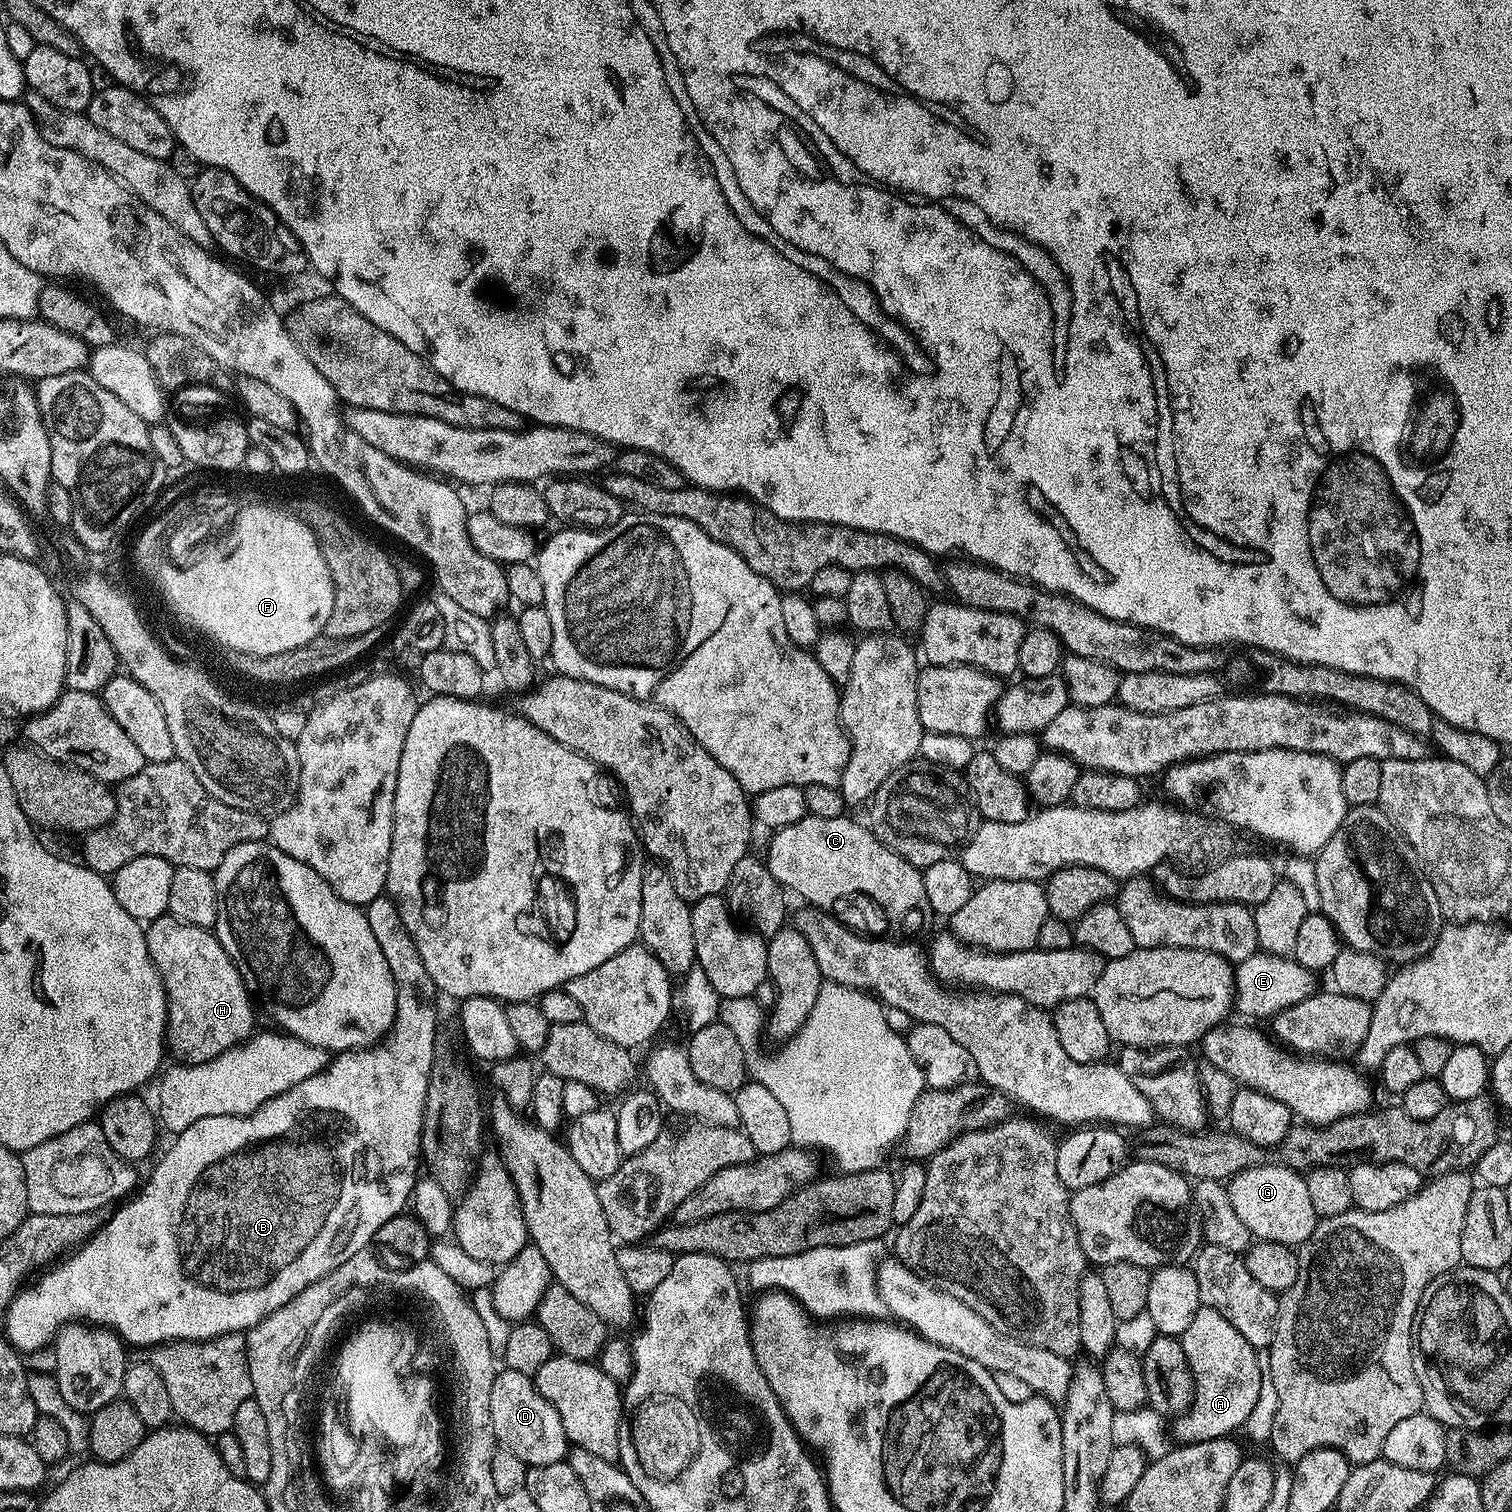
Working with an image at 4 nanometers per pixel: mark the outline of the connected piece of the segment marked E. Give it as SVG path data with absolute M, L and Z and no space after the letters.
M1263 950L1256 951L1250 958L1239 961L1234 968L1234 1008L1244 1016L1265 1016L1271 1018L1276 1013L1302 1002L1312 995L1314 985L1312 985L1313 969L1303 968L1297 960L1293 960L1291 955L1275 956L1273 952Z

